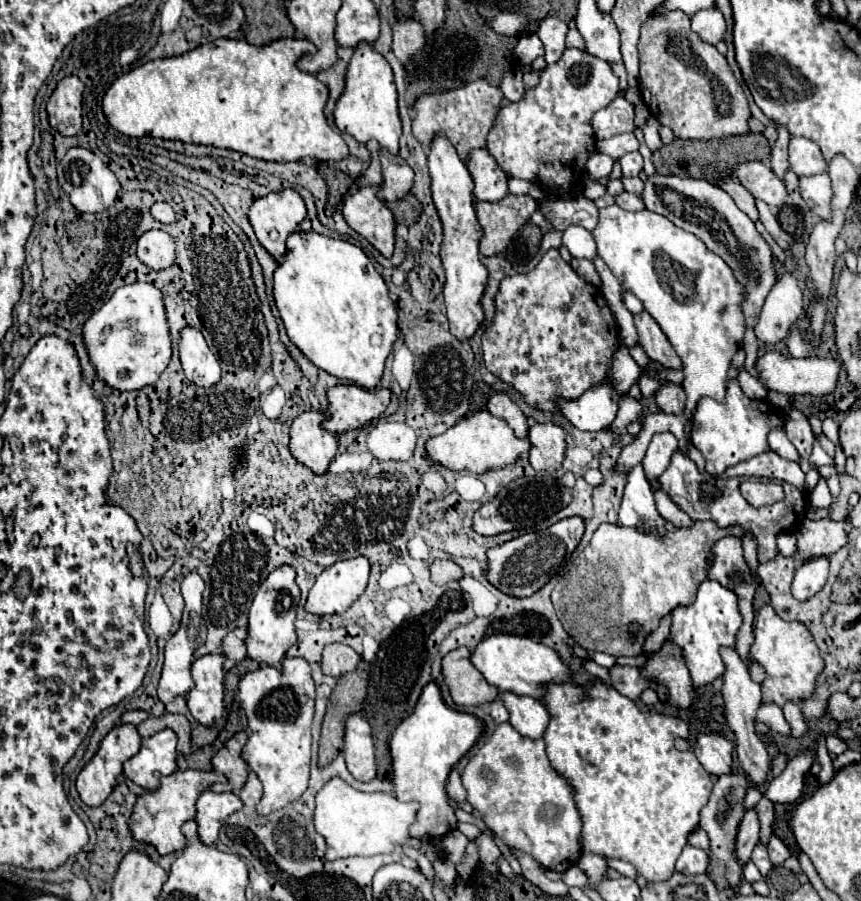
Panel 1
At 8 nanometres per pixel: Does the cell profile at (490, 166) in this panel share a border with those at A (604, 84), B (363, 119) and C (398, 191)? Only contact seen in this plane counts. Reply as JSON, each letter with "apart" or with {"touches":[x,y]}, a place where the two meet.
{"A":{"touches":[496,162]},"B":"apart","C":"apart"}

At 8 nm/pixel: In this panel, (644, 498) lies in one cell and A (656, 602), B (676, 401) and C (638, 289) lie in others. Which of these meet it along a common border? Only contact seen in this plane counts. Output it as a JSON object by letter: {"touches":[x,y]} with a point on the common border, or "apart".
{"A":{"touches":[645,526]},"B":"apart","C":{"touches":[632,467]}}

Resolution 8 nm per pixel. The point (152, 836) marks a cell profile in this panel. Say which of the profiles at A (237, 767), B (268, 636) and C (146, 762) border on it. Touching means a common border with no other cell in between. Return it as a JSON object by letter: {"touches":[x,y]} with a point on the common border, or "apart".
{"A":{"touches":[219,773]},"B":"apart","C":{"touches":[159,780]}}

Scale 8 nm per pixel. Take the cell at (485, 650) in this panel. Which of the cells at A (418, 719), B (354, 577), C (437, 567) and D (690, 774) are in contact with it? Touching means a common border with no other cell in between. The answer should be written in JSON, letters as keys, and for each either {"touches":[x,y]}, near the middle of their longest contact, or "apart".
{"A":"apart","B":"apart","C":"apart","D":{"touches":[553,682]}}

